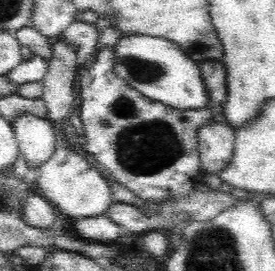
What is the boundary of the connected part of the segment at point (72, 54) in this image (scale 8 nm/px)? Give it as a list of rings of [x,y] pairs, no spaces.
[[[64,39],[53,43],[51,50],[53,55],[49,61],[48,72],[42,79],[44,87],[41,98],[47,107],[46,119],[63,129],[63,125],[69,121],[75,101],[73,86],[79,72],[77,52]]]

